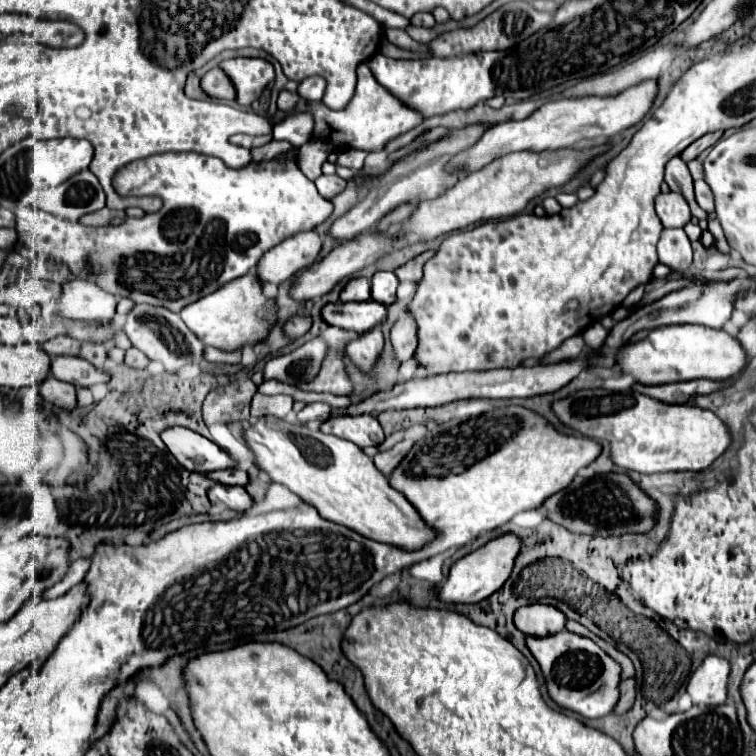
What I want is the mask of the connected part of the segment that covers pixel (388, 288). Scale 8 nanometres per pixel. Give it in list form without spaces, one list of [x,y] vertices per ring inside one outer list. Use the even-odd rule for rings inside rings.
[[[379,271],[371,279],[371,299],[391,305],[395,301],[395,291],[397,291],[397,277],[395,273],[389,271]]]

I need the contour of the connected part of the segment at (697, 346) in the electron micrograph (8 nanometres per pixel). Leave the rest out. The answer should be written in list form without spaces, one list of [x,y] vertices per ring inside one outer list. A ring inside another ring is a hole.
[[[667,325],[649,333],[645,341],[625,345],[619,351],[619,367],[623,373],[633,375],[643,385],[663,385],[691,379],[725,381],[739,377],[749,365],[749,355],[741,347],[739,339],[723,329],[711,329],[705,325]]]

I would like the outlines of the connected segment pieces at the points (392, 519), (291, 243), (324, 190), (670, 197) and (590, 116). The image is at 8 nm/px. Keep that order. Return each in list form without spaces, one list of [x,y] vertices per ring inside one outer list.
[[[263,417],[253,425],[245,439],[255,455],[257,467],[313,505],[319,515],[337,525],[345,525],[363,537],[383,541],[403,551],[415,551],[435,539],[437,531],[427,527],[415,507],[395,491],[387,477],[373,465],[355,443],[335,439],[317,427],[291,425],[277,417]]]
[[[315,231],[297,233],[291,239],[285,239],[271,251],[263,255],[259,265],[255,267],[257,277],[263,283],[283,283],[295,277],[299,271],[311,267],[321,251],[321,237]]]
[[[321,175],[315,179],[315,187],[319,191],[319,195],[323,195],[325,199],[333,199],[335,195],[339,195],[345,189],[347,181],[341,179],[339,175]]]
[[[659,193],[655,197],[655,211],[663,223],[663,227],[685,227],[687,221],[691,221],[689,203],[679,193]]]
[[[647,79],[643,83],[623,89],[619,95],[605,95],[605,97],[583,95],[583,97],[575,97],[569,101],[545,103],[527,119],[505,121],[489,129],[473,147],[469,147],[467,151],[461,151],[453,159],[451,169],[463,167],[463,173],[473,173],[485,167],[487,163],[491,163],[493,159],[499,159],[499,155],[507,155],[511,151],[563,149],[563,147],[573,147],[575,143],[583,139],[591,139],[591,141],[609,139],[637,125],[649,113],[655,97],[657,97],[657,79]]]

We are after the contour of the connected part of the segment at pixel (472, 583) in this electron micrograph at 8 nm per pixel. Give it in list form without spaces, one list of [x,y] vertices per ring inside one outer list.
[[[503,533],[491,539],[487,545],[465,555],[451,567],[447,583],[439,589],[439,599],[449,603],[477,603],[487,599],[495,591],[499,591],[501,585],[509,579],[519,551],[521,551],[521,537],[515,533]]]

